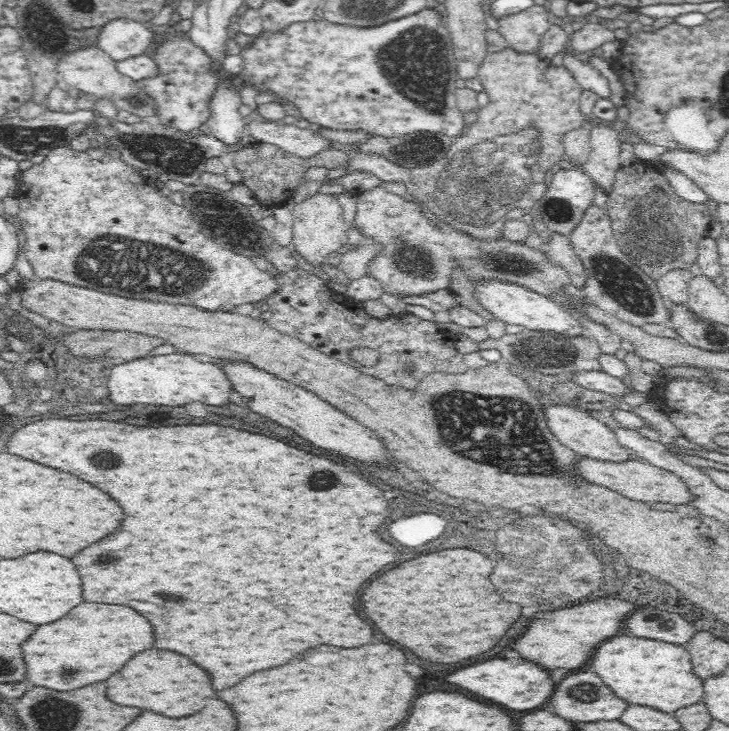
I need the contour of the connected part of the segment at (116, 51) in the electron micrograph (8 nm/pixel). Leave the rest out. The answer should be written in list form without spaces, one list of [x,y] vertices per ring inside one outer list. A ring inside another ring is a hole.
[[[118,18],[101,27],[96,46],[117,62],[146,55],[154,51],[157,35],[145,24],[131,19]]]

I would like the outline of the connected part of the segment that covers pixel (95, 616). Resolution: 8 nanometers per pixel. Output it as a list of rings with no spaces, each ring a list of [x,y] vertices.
[[[80,604],[74,606],[66,616],[58,618],[56,622],[38,626],[28,640],[20,644],[22,662],[24,662],[23,681],[29,687],[42,687],[55,692],[67,692],[76,690],[80,686],[86,686],[90,682],[100,682],[108,678],[108,674],[114,674],[132,654],[146,650],[152,646],[150,626],[148,622],[136,614],[134,610],[126,606],[112,606],[112,604]]]

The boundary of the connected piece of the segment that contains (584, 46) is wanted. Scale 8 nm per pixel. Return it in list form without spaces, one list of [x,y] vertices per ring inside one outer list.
[[[588,21],[583,24],[580,30],[574,31],[568,37],[568,45],[565,50],[548,60],[554,66],[561,66],[564,53],[584,53],[599,47],[601,44],[616,40],[612,30],[597,21]]]

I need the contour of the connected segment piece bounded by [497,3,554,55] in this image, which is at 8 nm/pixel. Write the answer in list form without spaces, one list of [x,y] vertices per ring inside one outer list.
[[[534,3],[516,14],[499,19],[497,31],[505,38],[508,48],[534,55],[538,38],[554,25],[549,23],[548,14],[545,7]]]

